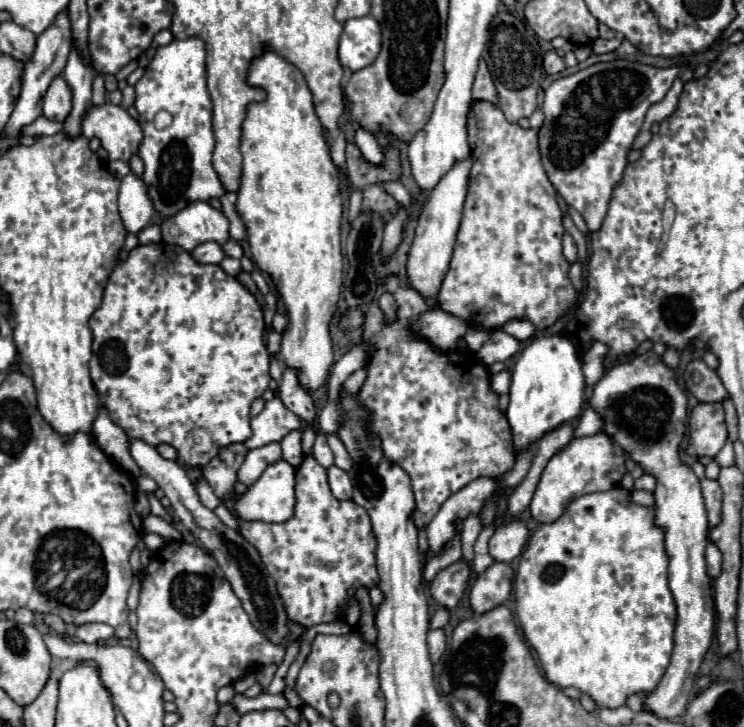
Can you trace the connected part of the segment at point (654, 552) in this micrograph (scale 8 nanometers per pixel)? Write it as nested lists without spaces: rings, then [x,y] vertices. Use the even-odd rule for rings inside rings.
[[[616,485],[614,489],[602,491],[602,493],[590,493],[574,499],[564,515],[554,523],[540,525],[534,535],[530,537],[516,571],[514,579],[514,597],[516,597],[516,617],[520,621],[520,627],[528,639],[528,643],[536,649],[538,659],[542,663],[542,669],[550,683],[558,687],[576,687],[584,693],[588,693],[600,707],[620,707],[626,703],[626,697],[632,693],[650,693],[666,667],[670,665],[670,655],[674,647],[674,625],[676,625],[676,605],[674,597],[668,587],[668,557],[664,551],[664,537],[662,529],[654,525],[654,507],[642,507],[632,501],[632,495],[628,489]]]

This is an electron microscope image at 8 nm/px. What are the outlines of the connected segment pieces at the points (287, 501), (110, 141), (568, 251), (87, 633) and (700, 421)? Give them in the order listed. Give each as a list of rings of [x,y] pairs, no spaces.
[[[278,461],[274,465],[268,465],[262,477],[248,487],[248,491],[236,499],[236,513],[244,521],[270,521],[270,523],[282,523],[288,521],[294,515],[296,505],[296,469],[288,461]]]
[[[92,105],[90,113],[82,117],[82,135],[98,137],[110,159],[128,161],[138,151],[142,141],[142,129],[134,117],[128,115],[122,105]]]
[[[568,233],[564,235],[562,247],[564,247],[564,257],[566,257],[570,263],[574,263],[574,261],[578,259],[578,253],[576,253],[576,243],[574,243],[574,239],[572,239]]]
[[[86,623],[86,625],[76,627],[76,637],[84,643],[98,643],[112,635],[114,635],[114,629],[106,623]]]
[[[700,403],[690,413],[690,445],[688,453],[698,457],[714,457],[726,441],[722,403]]]

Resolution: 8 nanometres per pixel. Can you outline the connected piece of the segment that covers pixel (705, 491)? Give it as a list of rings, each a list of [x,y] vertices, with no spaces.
[[[704,477],[700,483],[702,483],[702,495],[704,495],[704,501],[706,501],[708,523],[710,523],[710,529],[714,529],[714,525],[718,525],[718,521],[720,521],[722,487],[718,485],[716,479],[708,479],[708,477]]]

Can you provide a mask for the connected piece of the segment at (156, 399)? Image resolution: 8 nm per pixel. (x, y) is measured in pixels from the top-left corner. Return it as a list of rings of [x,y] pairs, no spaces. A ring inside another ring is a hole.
[[[164,241],[160,243],[148,243],[148,245],[138,245],[134,247],[126,259],[118,259],[108,283],[104,287],[104,297],[102,305],[94,315],[90,317],[90,329],[92,329],[92,359],[90,359],[90,373],[92,373],[92,383],[98,391],[100,405],[108,409],[112,421],[124,429],[128,437],[138,437],[146,441],[148,445],[160,445],[168,443],[176,449],[178,453],[178,463],[182,467],[204,467],[212,457],[218,455],[218,451],[226,445],[232,443],[244,443],[250,435],[250,405],[262,397],[262,393],[268,389],[270,373],[268,373],[268,363],[270,363],[270,353],[266,343],[262,341],[266,323],[264,323],[264,309],[256,301],[256,297],[232,275],[228,275],[220,265],[202,265],[194,261],[194,257],[186,249],[178,249],[178,245],[166,245]]]

